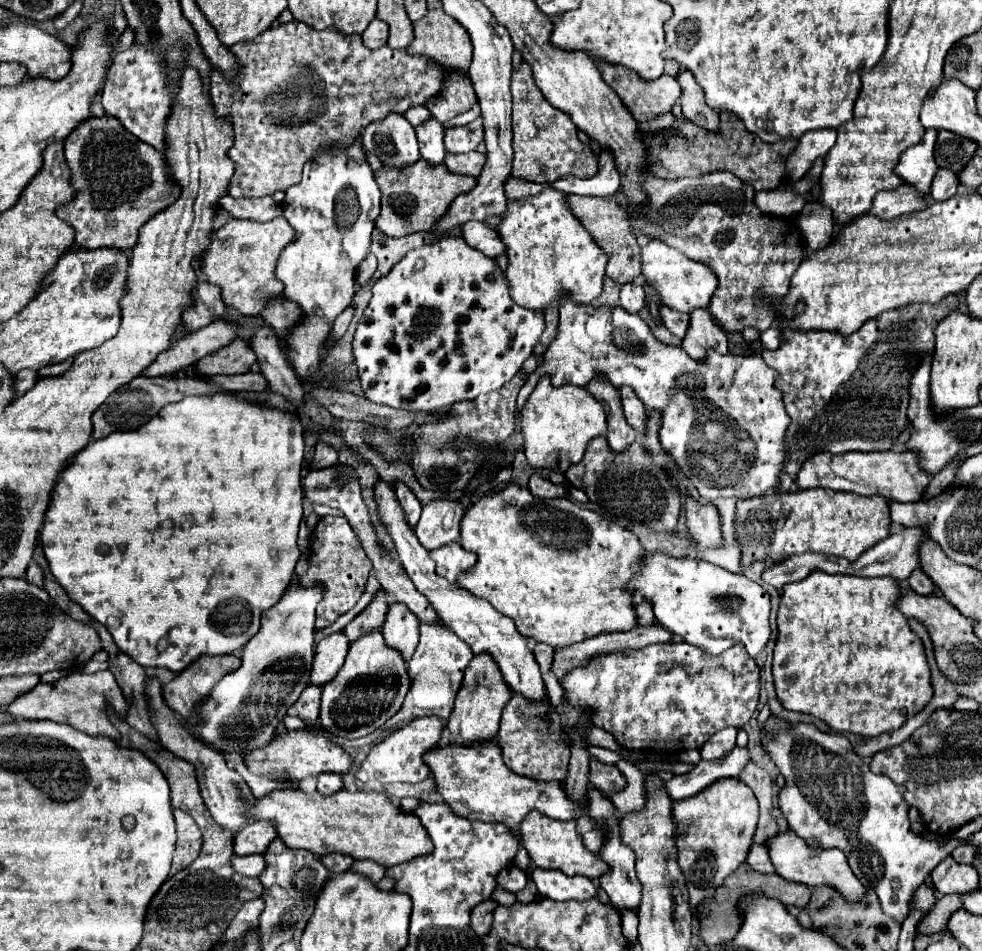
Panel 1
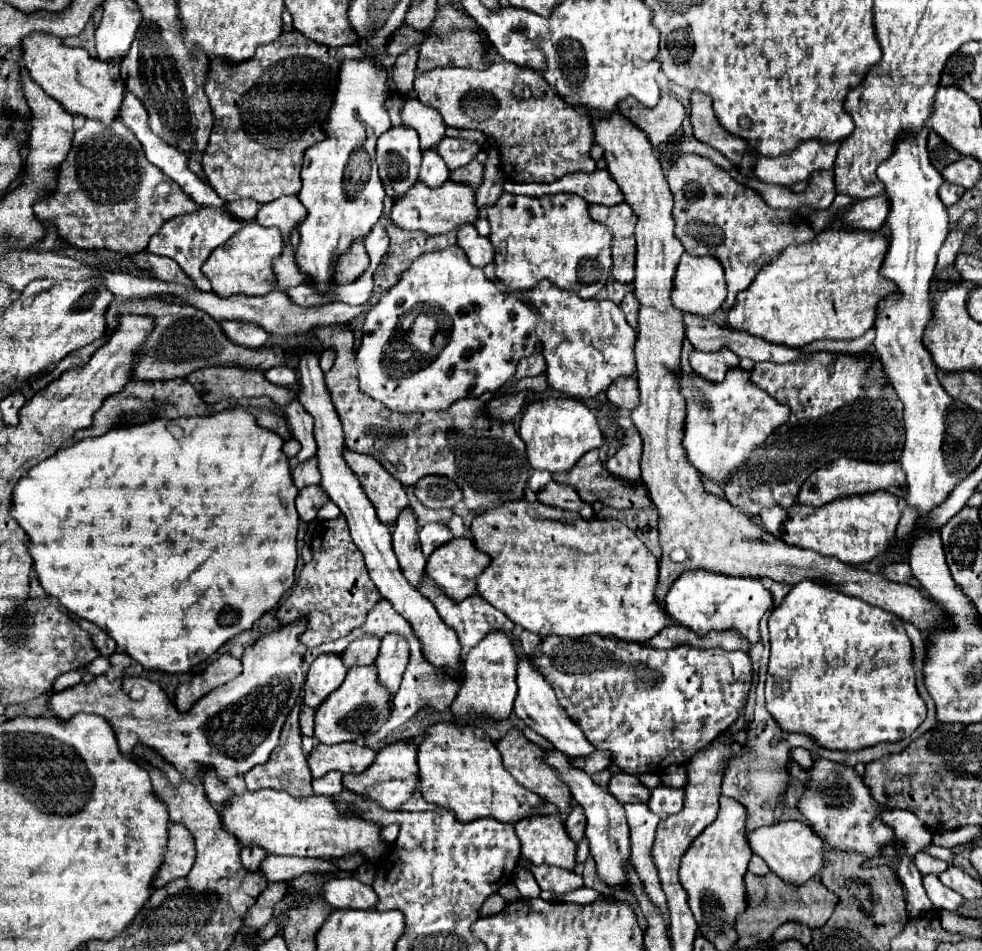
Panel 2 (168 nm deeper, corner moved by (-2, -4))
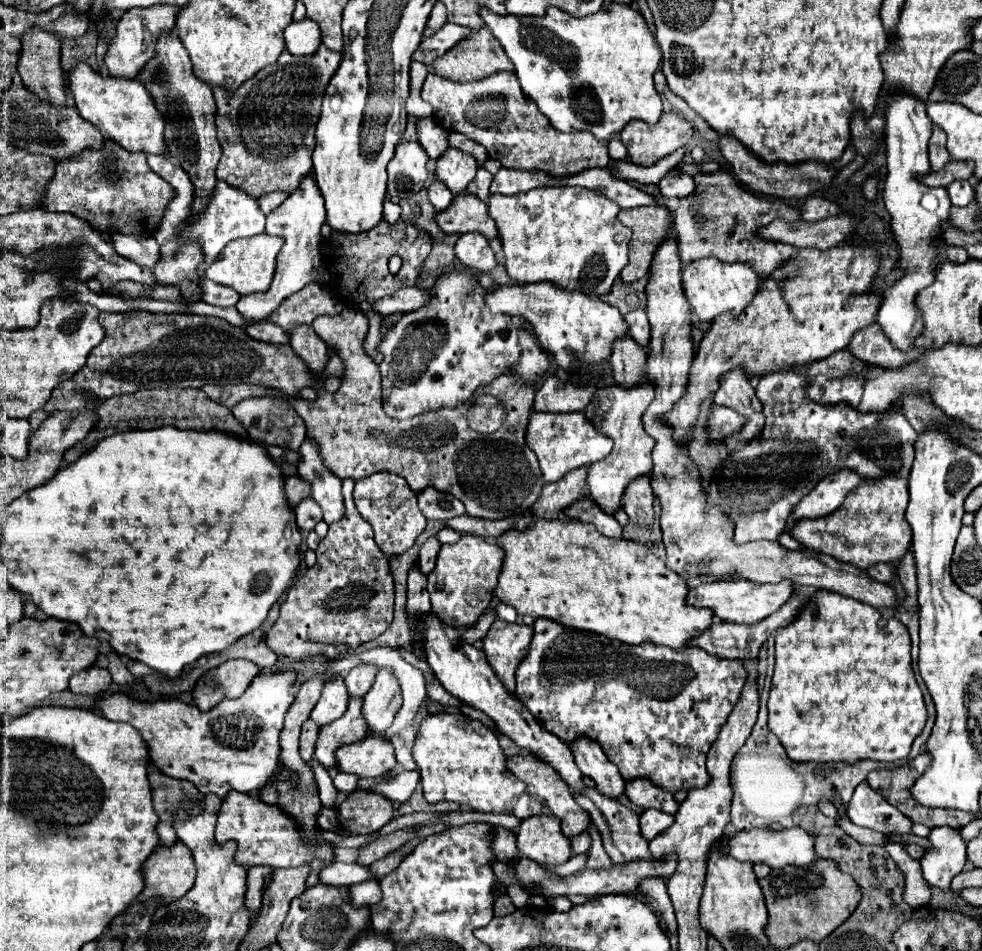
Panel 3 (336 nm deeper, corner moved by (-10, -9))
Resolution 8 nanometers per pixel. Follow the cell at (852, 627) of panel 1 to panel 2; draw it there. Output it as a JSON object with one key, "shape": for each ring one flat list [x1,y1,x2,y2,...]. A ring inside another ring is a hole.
{"shape":[[803,580,791,588,791,592,785,596,779,608,775,608,769,616,769,634,771,634,771,658,769,658,769,670,767,670,767,680,765,680,765,700,767,700,767,710,775,718,775,722,781,726,785,732,797,732,805,734,815,740,817,746,827,748,827,750,863,750,881,742,899,742,903,738,909,738,915,728,925,720,927,708,923,698,917,694,915,688,915,674,911,666,911,640,905,634,903,620,897,616,871,606,859,598,843,596,841,592,831,592,831,588,823,588,823,584,811,584,809,580]]}

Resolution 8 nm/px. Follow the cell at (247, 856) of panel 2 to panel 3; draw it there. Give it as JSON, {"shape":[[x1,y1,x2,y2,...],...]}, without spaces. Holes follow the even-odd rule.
{"shape":[[257,865,257,867,251,867,247,871,247,895,245,895,245,901,247,901,247,907,251,911,251,921,255,921,257,913,259,913,261,899,263,899,263,893,265,893,269,883,271,883,271,867]]}

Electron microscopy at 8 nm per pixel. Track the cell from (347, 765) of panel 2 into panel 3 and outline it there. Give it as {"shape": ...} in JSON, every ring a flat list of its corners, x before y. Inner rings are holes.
{"shape":[[365,737,359,743,337,749,337,771,357,777,379,777,397,767,393,745,379,737]]}

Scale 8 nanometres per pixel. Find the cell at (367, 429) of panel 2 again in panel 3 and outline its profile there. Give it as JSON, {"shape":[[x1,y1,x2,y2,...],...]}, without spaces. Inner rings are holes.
{"shape":[[347,305,339,315,317,317,313,321,313,329,327,343,327,347,331,347,341,357,341,361,345,365,345,374,344,377,341,377,341,387,335,393,323,391,315,401,305,401,301,397,289,397,289,395,281,393,279,389,269,389,263,385,245,385,245,383,241,383,241,385,203,385,201,391,205,391,207,397,213,399,215,403,221,403,229,409,247,397,287,397,287,401,291,401,291,407,299,413,299,417,303,417,303,421,307,425,307,437,311,437,319,443,325,465,341,479,359,481,359,479,363,479,371,473,377,473,377,471,399,473,407,481,407,485,411,485,411,489,415,489,415,493,423,491,427,485,433,485,439,491,447,491,447,493,455,495,457,499,461,499,465,509,467,509,467,515,479,517,479,519,517,517,533,507,533,503,539,499,541,489,543,489,543,477,541,477,537,457,525,443,525,427,527,427,529,411,531,411,533,397,535,397,535,385,523,385,523,381,519,381,515,375,511,375,507,381,507,375,501,375,491,385,487,385,485,389,479,389,475,393,475,397,479,393,493,395,507,409,505,423,495,433,491,433,487,437,483,437,481,433,475,433,467,425,465,417,443,417,443,413,447,413,443,409,433,411,433,413,423,413,423,415,407,419,407,421,389,419,381,409,379,367,363,349,363,343,365,343,367,331,369,331,369,319,363,315,363,311,359,307]]}

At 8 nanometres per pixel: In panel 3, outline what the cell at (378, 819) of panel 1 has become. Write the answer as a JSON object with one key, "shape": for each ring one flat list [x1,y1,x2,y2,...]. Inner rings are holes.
{"shape":[[231,791,223,799,223,805,219,809,219,819,217,819,215,841,225,843,229,839,237,841,235,861,243,867,269,865,277,869,277,867,309,865,313,861,331,863,335,859,333,847,329,843,303,841,303,833,299,833,299,825,295,825,289,813,279,811,275,805,267,805,265,801,261,801,259,797,251,797,249,793]]}

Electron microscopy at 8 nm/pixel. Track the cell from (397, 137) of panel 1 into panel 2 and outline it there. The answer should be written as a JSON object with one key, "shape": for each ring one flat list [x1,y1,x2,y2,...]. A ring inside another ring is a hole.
{"shape":[[395,126,377,140,377,166,383,184,391,184,395,196,403,196,415,182,421,166,419,136,411,128]]}

